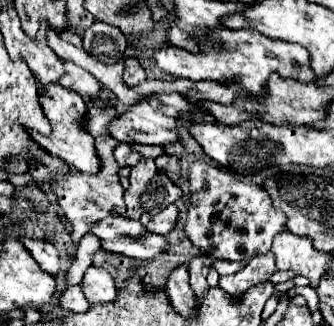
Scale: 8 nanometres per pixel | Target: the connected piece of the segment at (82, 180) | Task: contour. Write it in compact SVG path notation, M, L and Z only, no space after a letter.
M109 106L109 108L99 110L97 116L89 116L89 120L85 124L85 130L89 130L89 134L93 134L93 140L95 140L95 146L97 146L97 156L101 158L101 170L93 176L73 170L71 174L57 174L57 176L51 178L51 188L53 188L53 194L57 196L57 204L61 206L63 216L67 216L67 220L73 224L73 232L71 232L73 246L79 244L83 234L87 234L87 230L95 222L99 222L101 218L107 218L107 216L117 216L115 206L119 203L118 195L124 195L125 192L119 182L118 171L120 167L113 155L113 150L117 148L119 142L115 142L107 132L107 126L109 126L109 122L113 120L115 114L119 114L119 112L113 106Z

